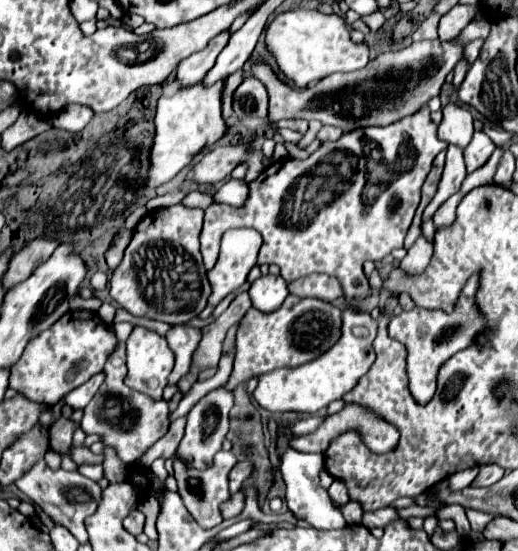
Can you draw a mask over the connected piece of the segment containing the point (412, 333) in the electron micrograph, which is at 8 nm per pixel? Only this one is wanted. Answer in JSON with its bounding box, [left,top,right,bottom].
[389,275,487,403]

